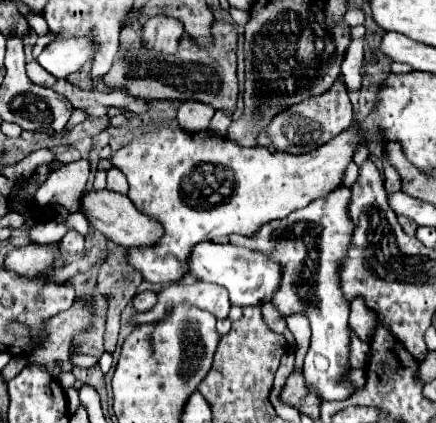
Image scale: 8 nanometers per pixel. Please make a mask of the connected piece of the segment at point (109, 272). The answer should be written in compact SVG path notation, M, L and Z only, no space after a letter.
M108 241L110 255L100 265L98 273L98 291L102 295L112 295L112 303L108 303L108 317L106 317L106 333L104 333L104 347L106 351L116 349L118 331L120 331L120 313L128 305L128 301L136 295L138 285L142 283L142 275L132 269L124 259L124 249L116 247Z

